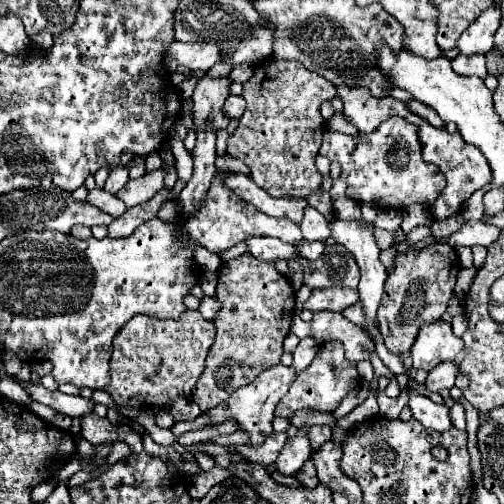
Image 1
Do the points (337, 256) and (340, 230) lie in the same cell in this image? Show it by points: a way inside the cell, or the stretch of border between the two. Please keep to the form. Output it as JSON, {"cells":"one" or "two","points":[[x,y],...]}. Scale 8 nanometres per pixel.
{"cells":"two","points":[[336,243],[343,245],[354,256],[354,259],[358,264],[361,277],[357,289]]}

